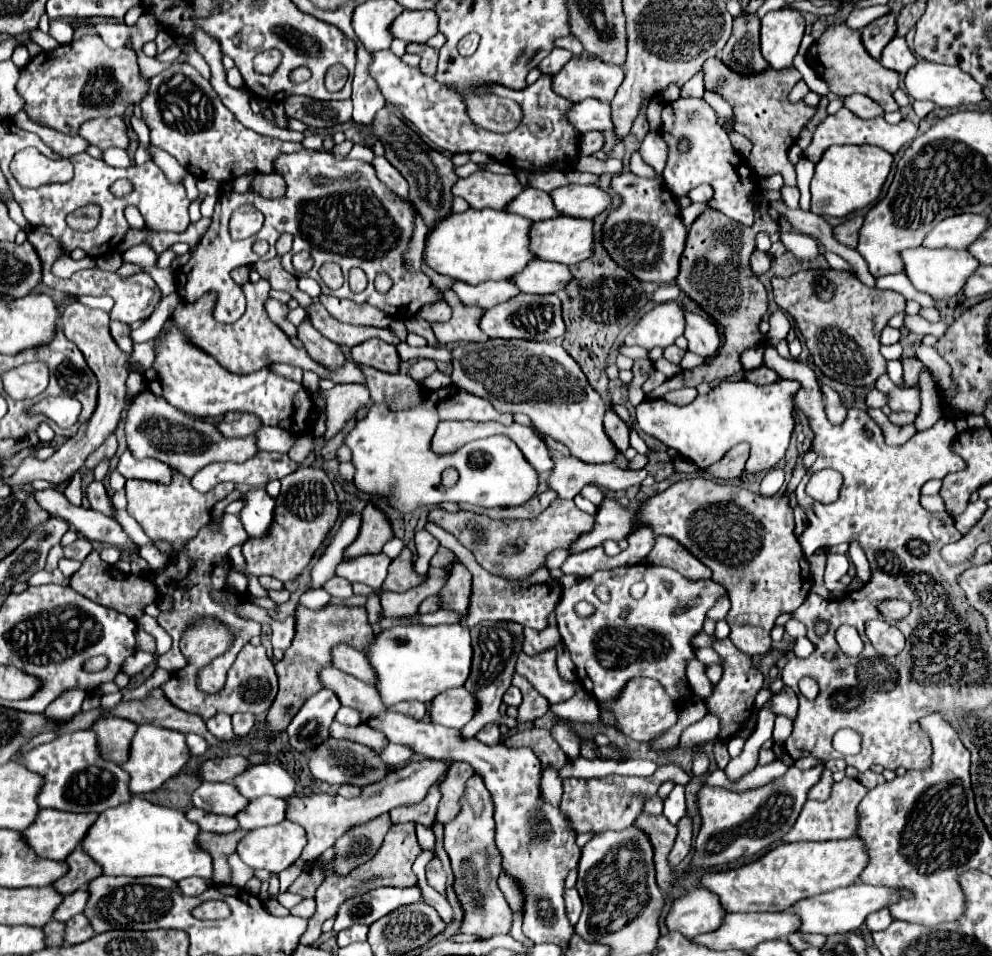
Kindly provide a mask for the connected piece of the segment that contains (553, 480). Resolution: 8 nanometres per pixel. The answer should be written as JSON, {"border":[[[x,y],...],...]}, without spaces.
{"border":[[[549,448],[549,452],[555,460],[555,468],[551,470],[551,476],[549,476],[549,486],[559,494],[559,498],[573,500],[579,494],[579,490],[587,484],[595,484],[595,486],[601,486],[601,488],[607,488],[613,492],[621,492],[635,484],[641,484],[647,476],[647,470],[621,470],[619,466],[613,466],[613,464],[583,464],[571,454],[563,456],[561,452],[557,452],[553,448]]]}

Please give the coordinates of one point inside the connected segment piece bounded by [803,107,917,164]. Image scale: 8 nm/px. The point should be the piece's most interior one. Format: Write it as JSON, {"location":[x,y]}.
{"location":[843,127]}

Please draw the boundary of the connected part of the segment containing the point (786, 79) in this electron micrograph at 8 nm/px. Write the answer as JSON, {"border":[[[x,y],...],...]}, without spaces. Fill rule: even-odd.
{"border":[[[717,56],[709,58],[701,70],[705,80],[705,90],[711,92],[715,90],[717,94],[721,94],[725,102],[733,106],[737,118],[735,130],[753,142],[753,150],[747,156],[749,168],[759,176],[771,176],[779,172],[785,178],[787,186],[795,186],[795,168],[789,162],[787,152],[817,110],[817,106],[807,106],[805,102],[791,104],[787,100],[787,94],[801,78],[799,70],[793,66],[783,70],[767,68],[767,72],[761,72],[759,76],[739,76],[737,72],[731,72],[731,68],[727,68]]]}

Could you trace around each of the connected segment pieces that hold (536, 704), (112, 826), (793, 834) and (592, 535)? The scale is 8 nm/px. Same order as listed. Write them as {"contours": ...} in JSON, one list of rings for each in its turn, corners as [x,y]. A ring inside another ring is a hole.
{"contours":[[[[515,673],[512,685],[519,686],[519,690],[523,692],[523,704],[519,706],[519,716],[517,716],[519,722],[531,722],[549,710],[549,702],[523,676]]],[[[133,796],[127,804],[107,808],[107,812],[99,814],[99,820],[89,828],[87,836],[81,842],[81,848],[101,864],[103,874],[109,876],[167,876],[175,882],[189,878],[189,876],[201,876],[201,878],[211,878],[213,876],[213,862],[207,850],[203,850],[197,844],[201,828],[195,822],[189,822],[183,812],[167,806],[153,804],[145,798]]],[[[843,778],[841,782],[833,784],[833,794],[825,802],[817,800],[807,800],[803,806],[795,826],[791,828],[789,834],[783,836],[785,842],[799,842],[799,840],[813,840],[813,842],[823,842],[823,840],[843,840],[849,836],[857,834],[857,806],[867,794],[867,788],[853,780],[853,778]]],[[[693,476],[687,480],[679,480],[671,484],[665,492],[655,494],[647,500],[643,500],[637,510],[631,510],[631,506],[623,506],[617,500],[605,498],[601,502],[601,512],[595,518],[595,526],[589,534],[583,534],[575,544],[571,544],[571,552],[583,552],[589,548],[595,548],[603,544],[605,540],[625,540],[629,534],[633,534],[641,526],[649,526],[655,534],[655,538],[669,536],[673,540],[679,540],[683,548],[687,548],[697,560],[701,560],[707,568],[711,568],[711,578],[717,584],[723,584],[727,588],[727,594],[731,598],[731,610],[725,616],[725,622],[731,626],[731,642],[749,656],[767,654],[771,650],[771,628],[775,626],[775,620],[783,612],[793,612],[803,604],[807,594],[813,586],[813,576],[809,562],[801,550],[799,540],[793,534],[793,510],[789,506],[789,500],[785,496],[761,496],[753,494],[747,488],[719,484],[705,476]]]]}

